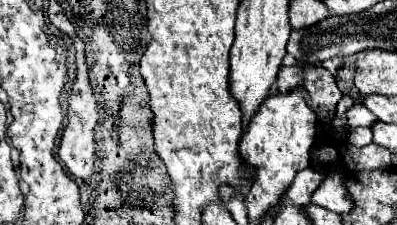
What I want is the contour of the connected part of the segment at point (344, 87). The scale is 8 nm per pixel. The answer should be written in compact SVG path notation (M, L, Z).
M342 64L344 66L344 70L340 70L340 74L336 74L336 84L338 84L338 88L340 88L340 92L342 94L348 94L348 96L352 96L356 102L360 102L360 104L364 104L364 100L366 100L366 96L364 94L360 94L358 90L356 90L356 86L354 86L354 64Z

